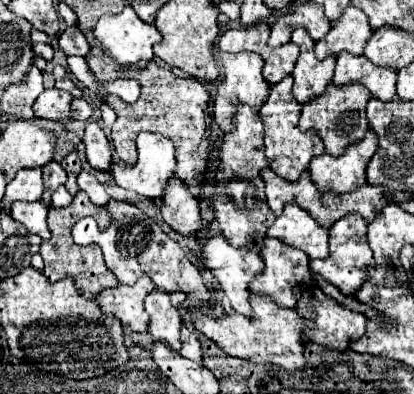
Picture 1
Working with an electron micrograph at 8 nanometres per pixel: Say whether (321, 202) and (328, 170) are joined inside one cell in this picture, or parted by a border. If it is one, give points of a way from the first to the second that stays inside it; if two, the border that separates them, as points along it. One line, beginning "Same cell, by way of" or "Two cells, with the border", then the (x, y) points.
Two cells, with the border (308, 170), (311, 174), (311, 179), (318, 185), (320, 190), (333, 190), (337, 193), (355, 190), (363, 185), (366, 180)

